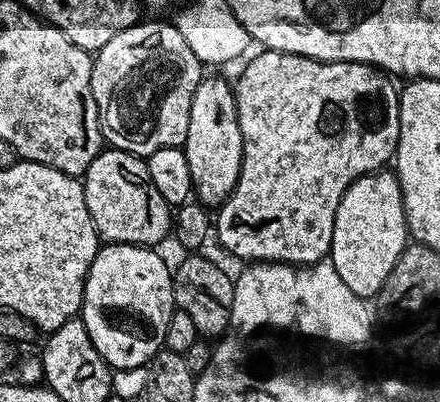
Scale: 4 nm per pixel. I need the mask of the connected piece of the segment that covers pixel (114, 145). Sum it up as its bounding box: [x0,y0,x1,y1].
[90,20,202,156]

